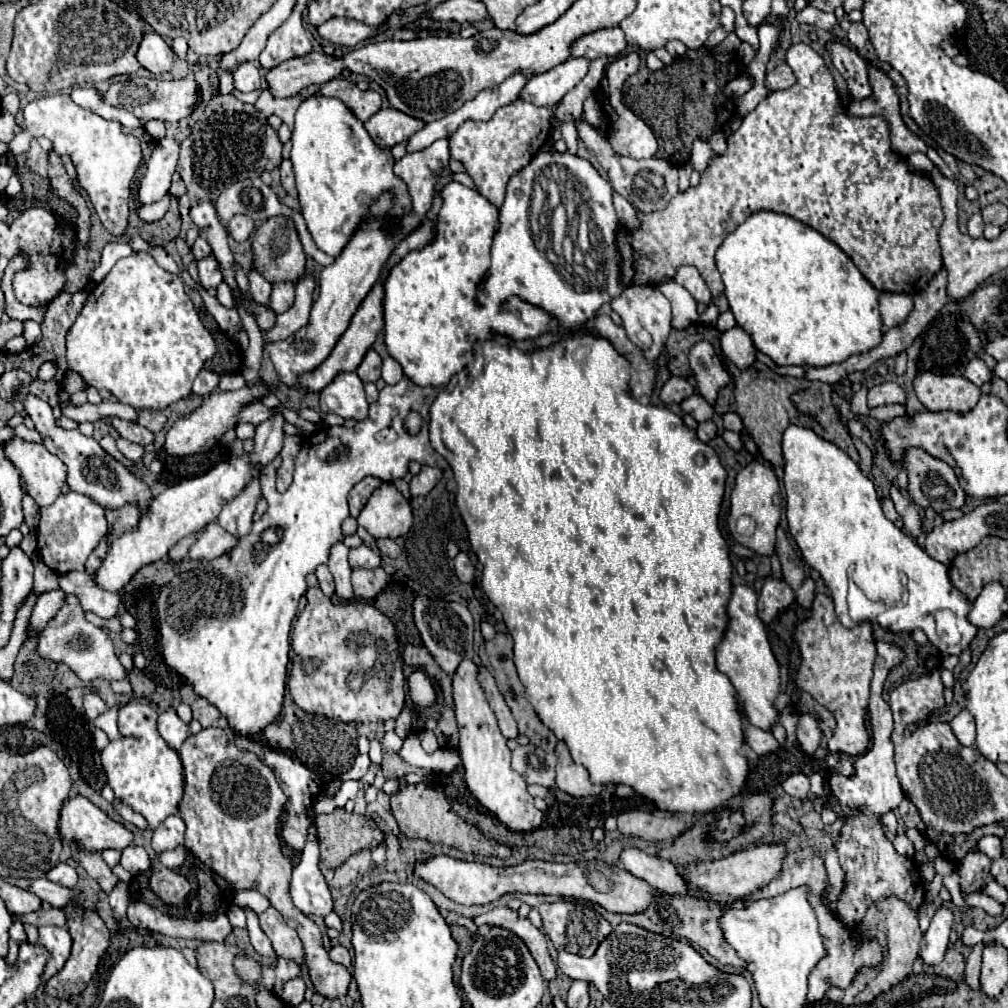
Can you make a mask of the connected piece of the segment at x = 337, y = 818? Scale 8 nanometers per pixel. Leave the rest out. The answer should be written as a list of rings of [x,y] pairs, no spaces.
[[[337,808],[333,814],[321,814],[315,822],[319,830],[321,862],[331,870],[339,868],[351,854],[369,850],[375,832],[379,832],[369,816],[349,814],[343,808]]]

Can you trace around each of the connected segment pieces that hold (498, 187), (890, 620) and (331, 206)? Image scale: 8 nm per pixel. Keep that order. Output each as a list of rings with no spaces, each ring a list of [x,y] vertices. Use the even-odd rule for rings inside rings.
[[[511,102],[495,112],[489,122],[467,120],[451,138],[451,158],[459,160],[467,174],[473,178],[477,190],[497,208],[503,204],[505,186],[511,174],[517,174],[531,162],[531,158],[539,152],[539,148],[551,136],[551,116],[553,108],[539,108],[531,102]]]
[[[789,426],[783,434],[783,456],[785,456],[785,472],[783,472],[783,486],[785,486],[785,502],[787,502],[787,522],[789,522],[789,532],[793,536],[793,540],[797,542],[805,562],[821,572],[821,578],[825,580],[825,584],[831,590],[831,598],[835,602],[835,612],[839,622],[845,628],[853,628],[853,620],[847,614],[847,580],[851,580],[853,572],[855,572],[855,564],[859,558],[885,558],[891,560],[897,568],[899,568],[899,576],[904,584],[907,576],[907,602],[901,602],[897,606],[889,606],[887,612],[879,614],[879,626],[891,632],[907,632],[911,634],[913,630],[923,630],[925,636],[929,638],[929,642],[941,650],[943,656],[955,654],[959,656],[963,650],[969,648],[971,640],[977,634],[977,626],[973,626],[967,620],[967,614],[973,606],[973,600],[969,600],[965,594],[961,594],[949,578],[949,566],[931,558],[909,534],[905,534],[903,530],[899,530],[891,520],[885,518],[883,510],[881,510],[881,502],[877,498],[877,492],[873,488],[873,482],[861,472],[861,468],[843,452],[839,450],[835,444],[819,438],[813,430],[803,428],[803,426]],[[939,610],[953,610],[957,614],[959,626],[961,626],[961,642],[957,646],[947,646],[939,640],[937,632],[935,632],[935,612]]]
[[[313,94],[305,98],[295,114],[295,126],[291,136],[291,162],[295,172],[295,184],[299,192],[301,214],[319,250],[337,258],[355,230],[361,224],[361,204],[369,214],[369,204],[385,192],[393,198],[387,228],[399,232],[403,216],[411,214],[411,196],[405,182],[393,172],[391,148],[379,148],[363,126],[363,120],[355,118],[351,110],[331,96]]]

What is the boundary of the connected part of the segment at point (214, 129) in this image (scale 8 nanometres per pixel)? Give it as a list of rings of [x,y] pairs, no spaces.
[[[231,94],[211,100],[201,122],[203,124],[197,122],[191,134],[181,142],[181,156],[177,164],[177,172],[187,186],[187,196],[193,202],[213,202],[223,190],[227,190],[227,186],[243,178],[255,178],[263,172],[271,172],[283,160],[283,144],[267,118],[245,102],[241,112],[241,102]]]

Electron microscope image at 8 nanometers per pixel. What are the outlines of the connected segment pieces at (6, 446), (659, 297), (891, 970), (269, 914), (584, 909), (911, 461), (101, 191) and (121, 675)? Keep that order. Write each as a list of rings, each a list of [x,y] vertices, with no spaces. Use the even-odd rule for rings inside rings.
[[[19,436],[3,442],[3,450],[11,464],[21,472],[27,494],[35,500],[35,504],[43,508],[55,502],[65,484],[65,464],[43,444],[27,442]]]
[[[629,286],[621,292],[621,296],[613,298],[609,304],[621,316],[623,328],[625,328],[629,340],[641,348],[643,356],[649,362],[659,364],[663,346],[665,346],[669,330],[671,330],[671,304],[669,304],[669,300],[659,292],[659,288]]]
[[[887,898],[873,903],[867,910],[863,922],[857,926],[859,932],[865,933],[866,937],[876,938],[883,947],[883,962],[873,968],[873,970],[859,970],[861,982],[859,986],[863,986],[861,990],[855,992],[855,984],[851,988],[835,988],[831,986],[827,990],[827,998],[835,1000],[835,1002],[843,1002],[843,1004],[867,1004],[871,1002],[875,996],[887,992],[891,986],[903,982],[909,974],[911,974],[911,966],[919,954],[919,942],[923,938],[923,932],[919,930],[919,922],[917,922],[917,912],[911,910],[905,902],[901,902],[899,898]]]
[[[269,906],[263,914],[259,914],[259,922],[261,922],[263,932],[269,936],[275,954],[279,958],[285,958],[303,966],[305,962],[303,942],[299,940],[297,932],[285,924],[283,916],[273,906]]]
[[[561,900],[561,902],[553,902],[553,904],[541,904],[539,914],[541,914],[541,920],[543,920],[543,932],[551,938],[553,946],[557,950],[573,952],[573,954],[579,954],[579,956],[593,956],[597,946],[613,930],[611,924],[599,912],[595,912],[589,904],[583,904],[583,902]]]
[[[911,448],[905,454],[903,460],[903,468],[909,474],[909,496],[913,498],[913,502],[921,508],[933,508],[935,512],[945,512],[951,508],[961,508],[965,504],[965,490],[959,486],[959,480],[953,472],[953,468],[933,456],[929,456],[927,452],[919,450],[919,448]]]
[[[53,94],[53,96],[43,96],[43,98],[35,98],[31,100],[25,108],[23,108],[23,118],[25,118],[25,130],[39,138],[45,136],[51,140],[53,150],[59,156],[71,156],[75,168],[77,168],[77,180],[81,184],[81,188],[89,194],[95,212],[99,214],[99,220],[103,222],[103,226],[113,234],[113,236],[123,236],[127,230],[127,222],[129,222],[129,196],[131,196],[131,182],[135,178],[135,172],[141,164],[141,146],[139,140],[135,136],[127,136],[123,134],[123,126],[117,120],[105,120],[99,114],[77,106],[67,94]]]
[[[65,596],[63,608],[55,616],[55,620],[51,620],[49,626],[37,634],[37,638],[39,638],[39,646],[37,646],[39,654],[43,654],[49,660],[67,664],[85,682],[95,678],[127,680],[127,672],[113,652],[113,644],[107,636],[107,630],[101,630],[97,626],[87,626],[87,620],[83,618],[83,608],[79,606],[79,600],[75,596]]]

